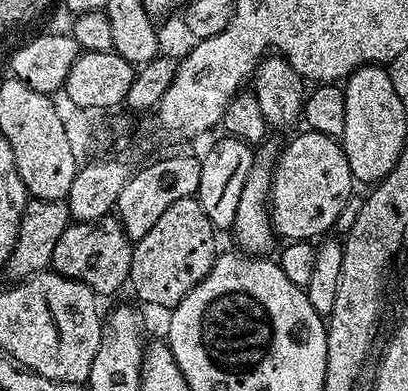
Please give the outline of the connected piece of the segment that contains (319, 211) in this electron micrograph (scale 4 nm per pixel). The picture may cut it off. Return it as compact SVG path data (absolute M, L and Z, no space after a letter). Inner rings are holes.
M304 129L287 147L278 151L275 160L275 169L271 171L271 196L269 209L271 212L271 224L275 227L275 233L280 239L293 242L305 242L319 240L323 234L332 229L335 221L341 215L341 210L353 195L353 179L349 160L345 160L340 139L330 138L316 130Z

